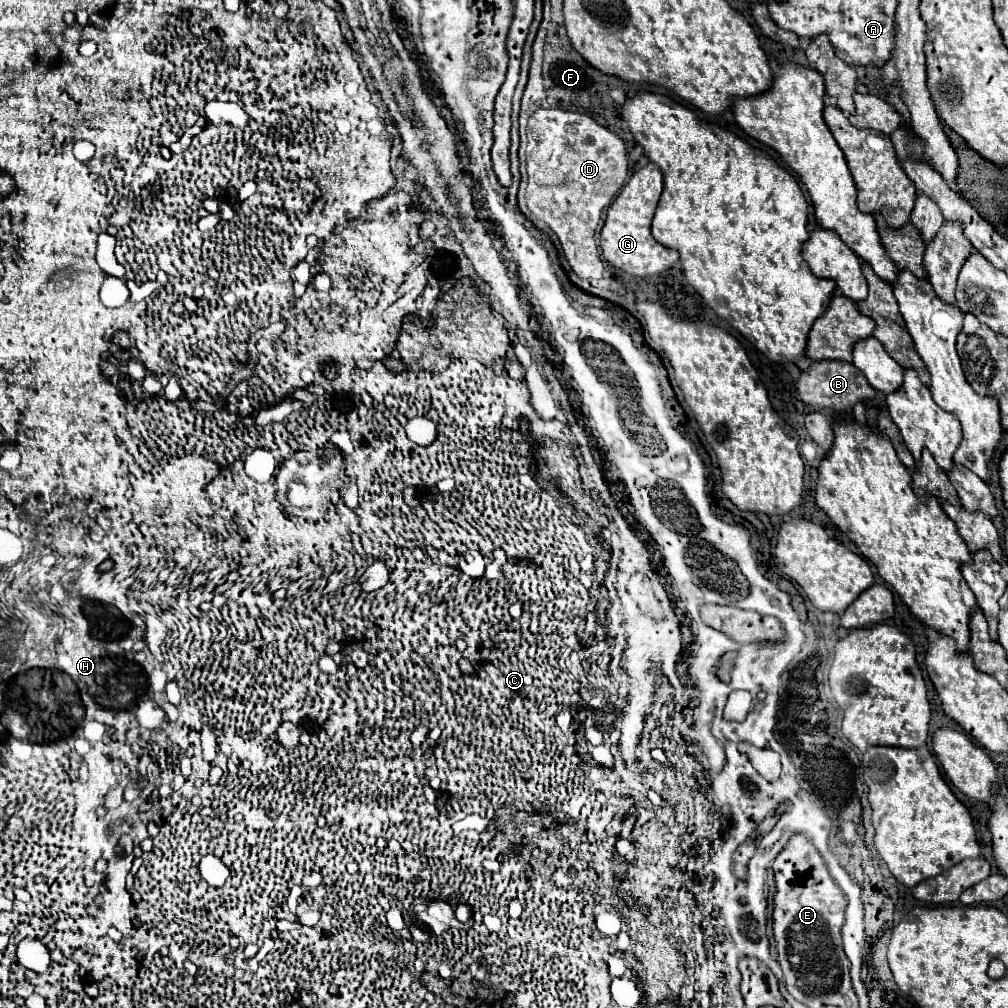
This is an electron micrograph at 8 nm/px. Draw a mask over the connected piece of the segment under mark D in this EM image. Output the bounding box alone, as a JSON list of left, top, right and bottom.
[528,109,628,279]

